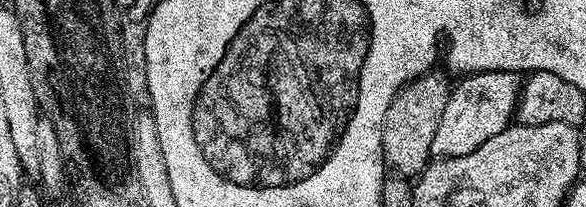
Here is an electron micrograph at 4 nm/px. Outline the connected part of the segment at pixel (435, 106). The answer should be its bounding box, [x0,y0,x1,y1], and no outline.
[382,74,450,178]

